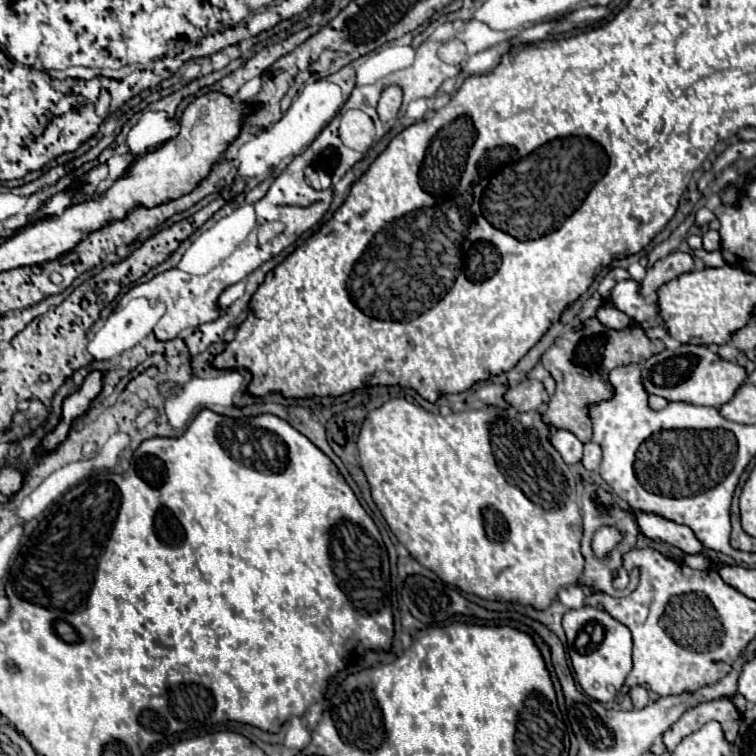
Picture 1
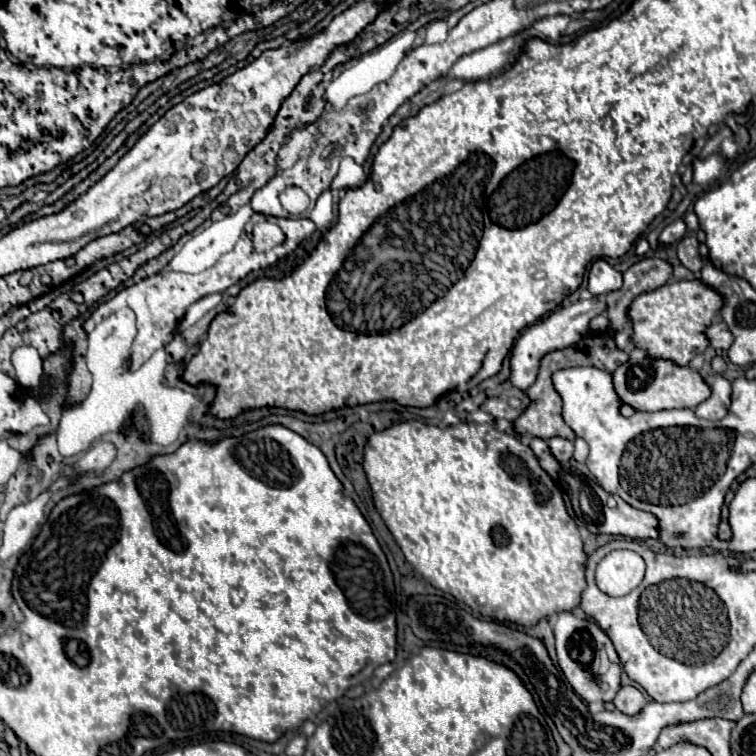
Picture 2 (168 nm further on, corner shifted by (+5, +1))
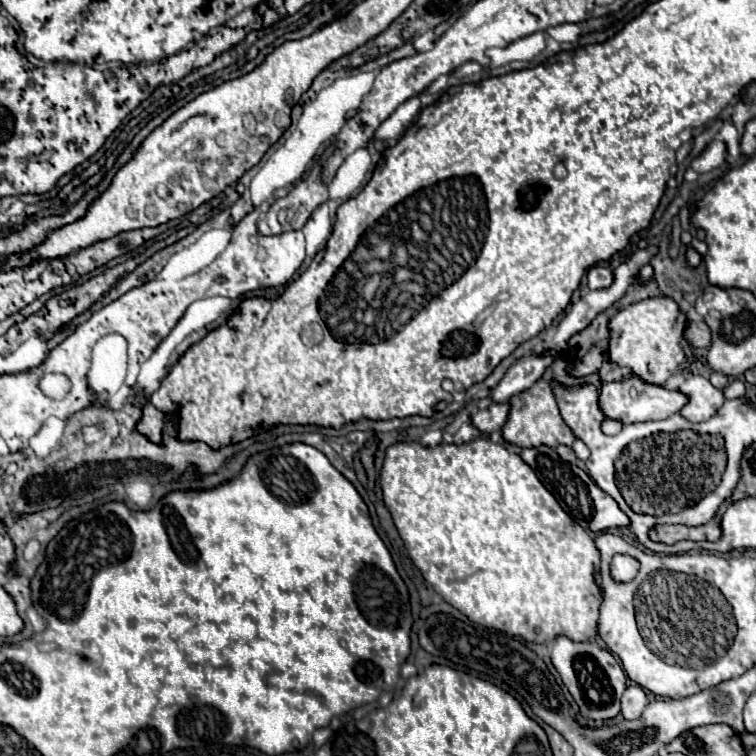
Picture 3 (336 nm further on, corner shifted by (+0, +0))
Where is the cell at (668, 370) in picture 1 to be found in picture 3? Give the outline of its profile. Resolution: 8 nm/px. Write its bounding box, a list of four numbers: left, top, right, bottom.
[598,374,686,426]

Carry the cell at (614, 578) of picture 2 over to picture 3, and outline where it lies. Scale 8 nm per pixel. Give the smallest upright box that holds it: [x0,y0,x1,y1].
[612,554,638,582]

